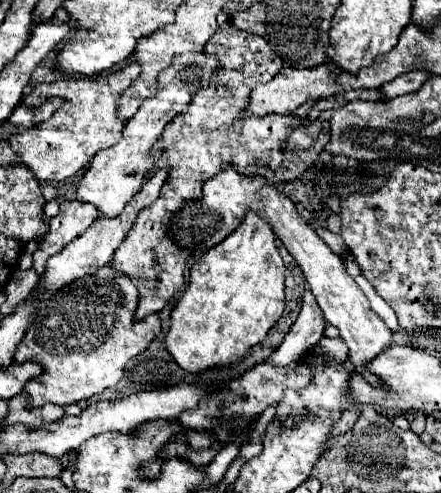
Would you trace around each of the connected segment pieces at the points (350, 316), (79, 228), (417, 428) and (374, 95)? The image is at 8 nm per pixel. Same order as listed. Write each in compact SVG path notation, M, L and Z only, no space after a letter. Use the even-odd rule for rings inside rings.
M228 165L222 173L204 181L200 199L188 201L172 217L168 235L180 249L188 249L194 257L200 257L204 251L224 241L242 223L244 213L248 209L256 211L260 217L264 217L270 223L276 237L284 243L290 255L298 261L326 321L338 327L342 341L348 345L348 359L354 365L354 371L358 371L358 375L362 375L370 385L380 387L382 381L374 373L366 371L366 367L372 361L372 357L380 355L384 349L390 347L392 331L372 311L366 295L360 291L354 279L346 273L342 259L336 253L332 253L330 247L308 227L306 219L298 215L294 203L284 193L280 193L272 183L268 183L264 177L258 177L258 175L248 177L248 175L238 173L234 165Z
M76 199L64 201L60 205L60 213L50 221L48 235L40 241L40 247L34 251L34 271L42 275L48 257L60 253L70 241L74 241L80 233L84 233L96 217L98 209L94 205Z
M408 411L408 413L404 413L406 415L406 419L410 421L410 429L416 433L416 435L420 435L422 431L424 431L424 413L422 411Z
M380 89L352 90L345 92L343 97L346 103L354 100L384 101L384 95L380 93Z

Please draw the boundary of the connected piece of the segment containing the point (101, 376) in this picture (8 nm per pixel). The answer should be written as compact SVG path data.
M106 265L92 275L72 281L70 285L54 291L46 299L38 303L38 313L34 313L34 321L18 345L18 353L14 353L16 363L36 361L44 367L44 373L26 383L24 391L30 395L32 407L42 407L46 403L80 403L82 399L94 397L102 393L106 387L114 387L124 373L124 365L146 351L150 341L162 331L162 321L158 315L148 315L142 321L134 321L134 313L138 307L138 289L130 281L128 275Z

